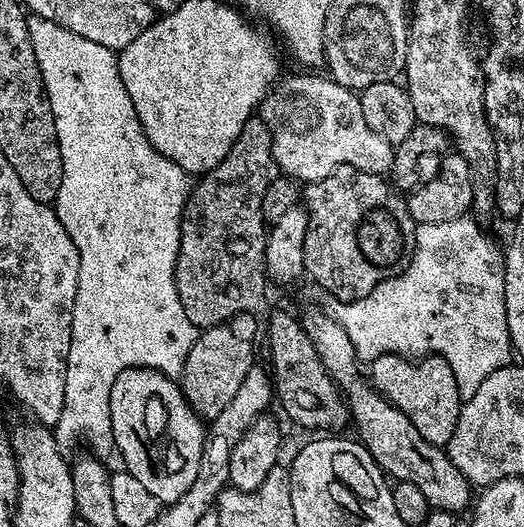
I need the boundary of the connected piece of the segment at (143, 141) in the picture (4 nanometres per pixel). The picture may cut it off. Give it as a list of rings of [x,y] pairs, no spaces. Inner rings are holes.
[[[36,16],[29,18],[29,39],[31,48],[35,48],[35,60],[39,72],[43,76],[45,94],[51,104],[51,112],[55,120],[55,132],[59,140],[59,152],[63,160],[63,180],[59,184],[55,209],[63,228],[67,228],[67,236],[75,244],[79,252],[79,284],[75,288],[75,304],[71,316],[71,348],[67,352],[67,368],[65,369],[65,399],[63,400],[63,412],[59,416],[55,427],[55,437],[58,446],[68,448],[82,438],[89,442],[92,453],[97,456],[105,456],[108,450],[114,449],[113,429],[111,428],[111,384],[115,384],[115,376],[132,366],[139,366],[146,370],[157,370],[161,374],[170,376],[180,375],[185,366],[187,352],[191,352],[193,341],[199,333],[198,327],[187,320],[187,312],[183,312],[183,304],[179,300],[179,292],[175,288],[173,273],[177,263],[177,253],[181,243],[181,213],[189,199],[191,189],[190,175],[186,174],[179,164],[167,160],[147,140],[143,128],[139,124],[139,116],[135,116],[135,108],[131,104],[131,96],[127,96],[127,88],[123,88],[123,80],[119,76],[119,68],[116,64],[101,66],[97,58],[89,58],[89,54],[83,48],[83,43],[76,36],[61,36],[65,38],[49,38],[51,23],[45,18]]]

